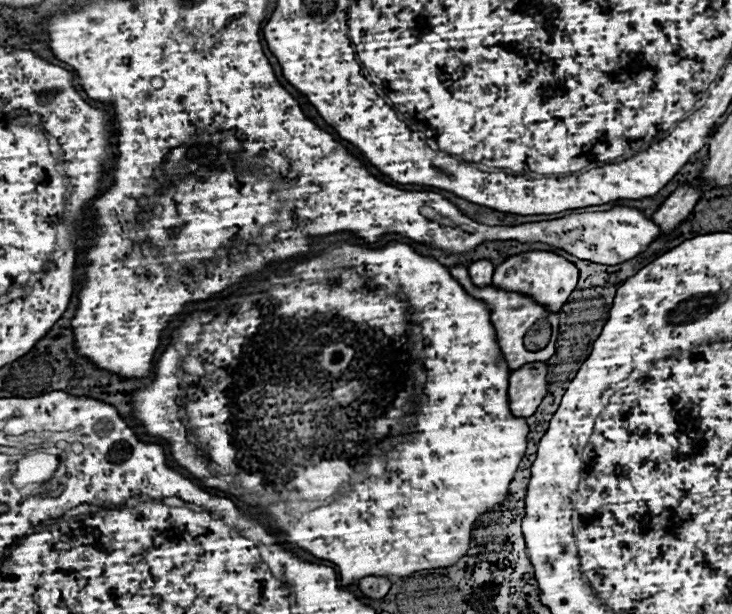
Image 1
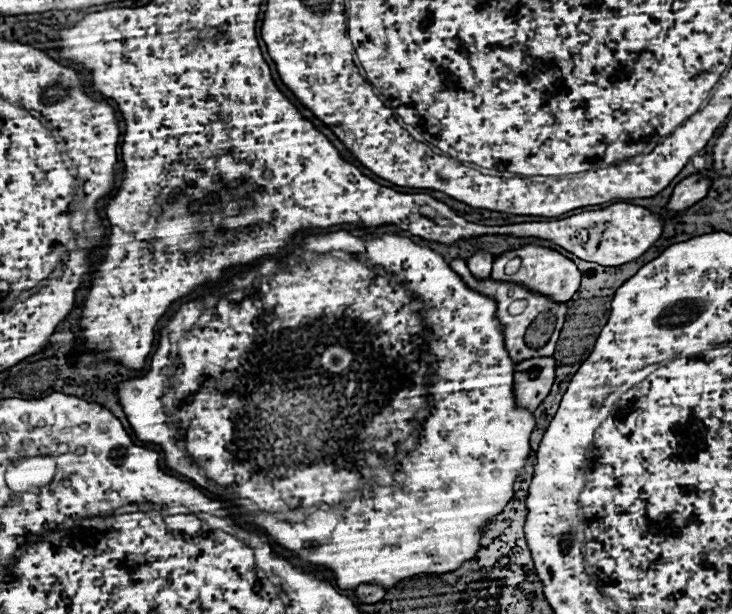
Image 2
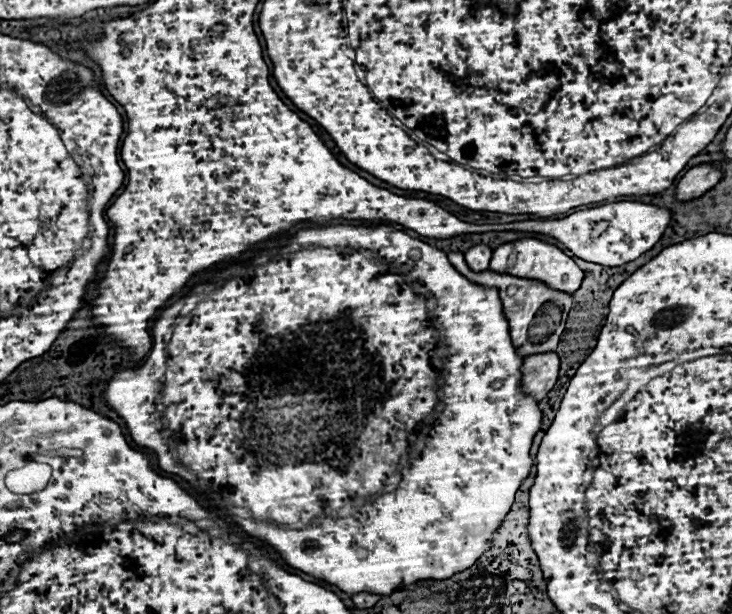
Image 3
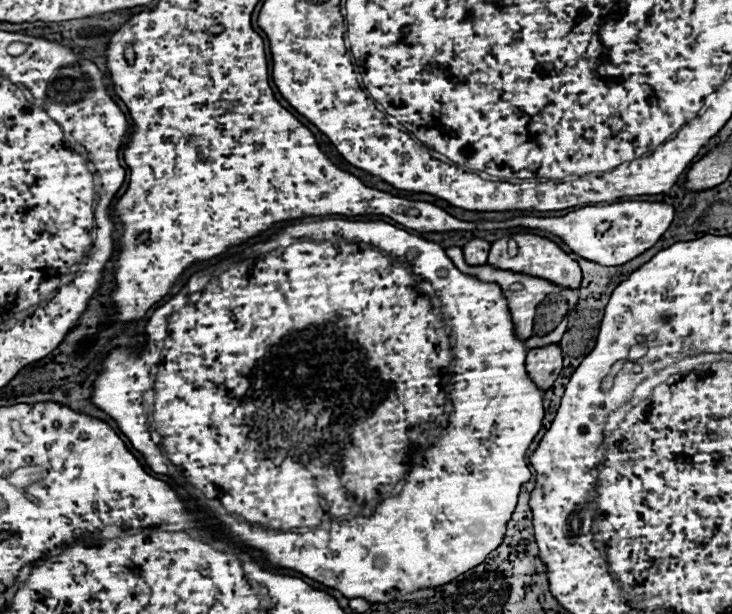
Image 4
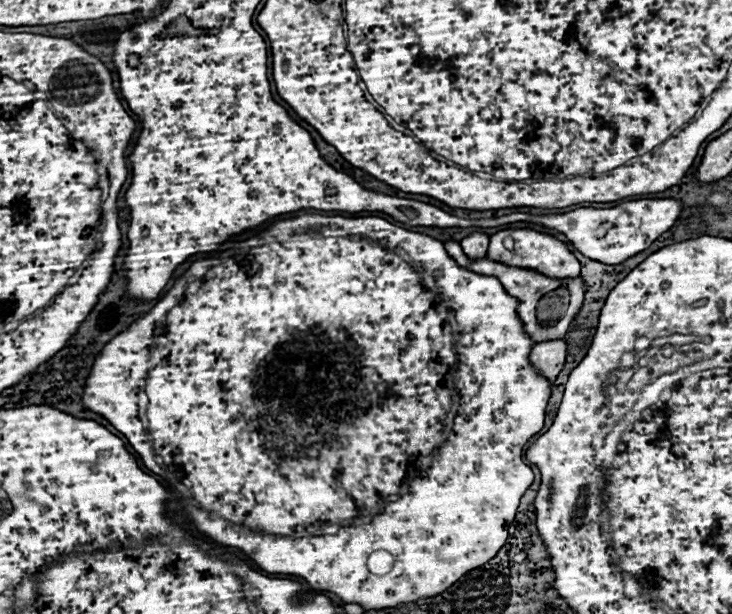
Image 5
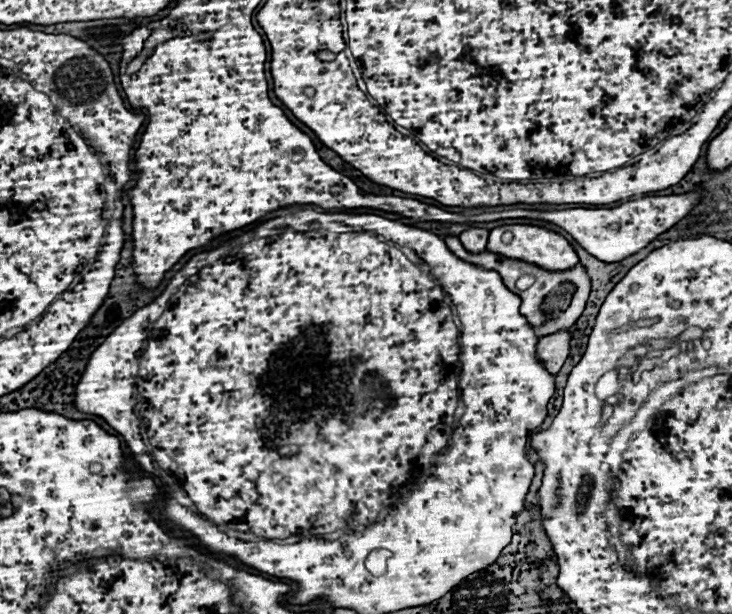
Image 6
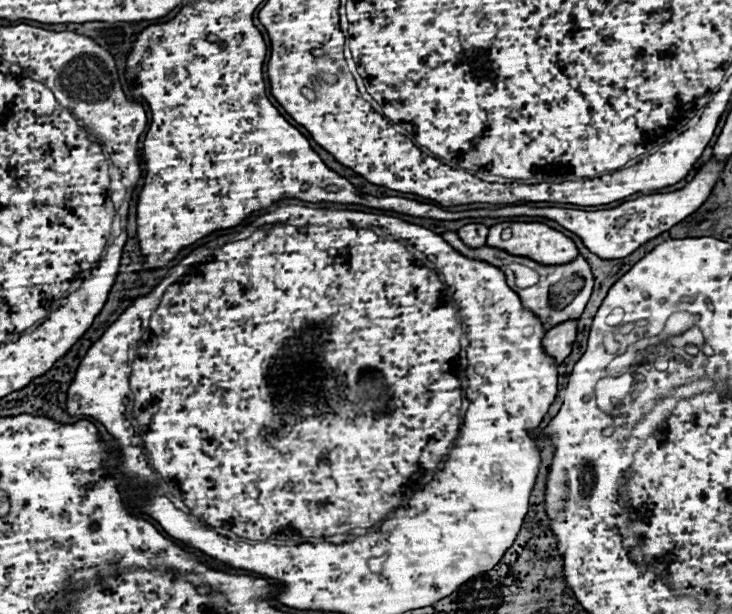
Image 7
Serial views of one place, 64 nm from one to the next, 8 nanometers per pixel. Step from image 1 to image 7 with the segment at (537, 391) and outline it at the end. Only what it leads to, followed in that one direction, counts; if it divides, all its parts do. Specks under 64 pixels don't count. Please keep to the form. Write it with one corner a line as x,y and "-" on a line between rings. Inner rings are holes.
570,320
548,330
542,340
542,348
560,366
564,358
570,354
574,340
576,340
576,320

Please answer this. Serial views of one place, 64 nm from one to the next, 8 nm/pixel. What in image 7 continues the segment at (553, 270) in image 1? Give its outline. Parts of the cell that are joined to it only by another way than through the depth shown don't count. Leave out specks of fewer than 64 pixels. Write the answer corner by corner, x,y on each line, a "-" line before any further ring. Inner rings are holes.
504,222
504,224
490,226
490,234
488,234
486,244
494,246
494,248
500,248
500,250
506,250
508,254
514,254
514,256
530,258
530,260
534,260
538,264
546,264
546,266
568,264
578,256
578,248
568,236
564,236
562,232
558,232
558,230
554,230
554,228
546,226
546,224
538,224
538,222
-
504,228
512,230
512,238
510,240
502,240
500,238

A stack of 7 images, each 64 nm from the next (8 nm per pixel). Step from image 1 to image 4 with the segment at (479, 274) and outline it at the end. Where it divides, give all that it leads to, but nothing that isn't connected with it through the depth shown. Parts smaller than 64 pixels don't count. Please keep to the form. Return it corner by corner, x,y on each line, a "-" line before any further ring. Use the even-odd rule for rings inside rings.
472,240
464,246
464,258
470,266
484,266
488,262
490,244
486,240

